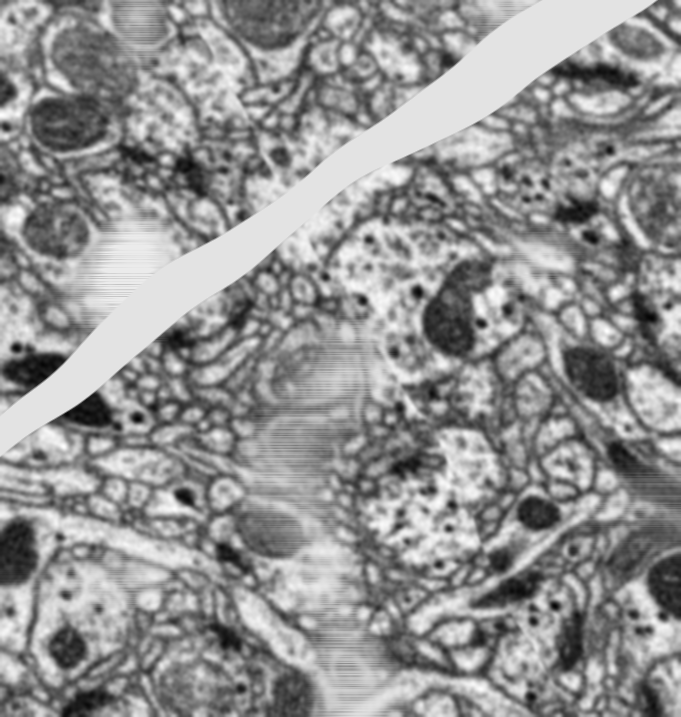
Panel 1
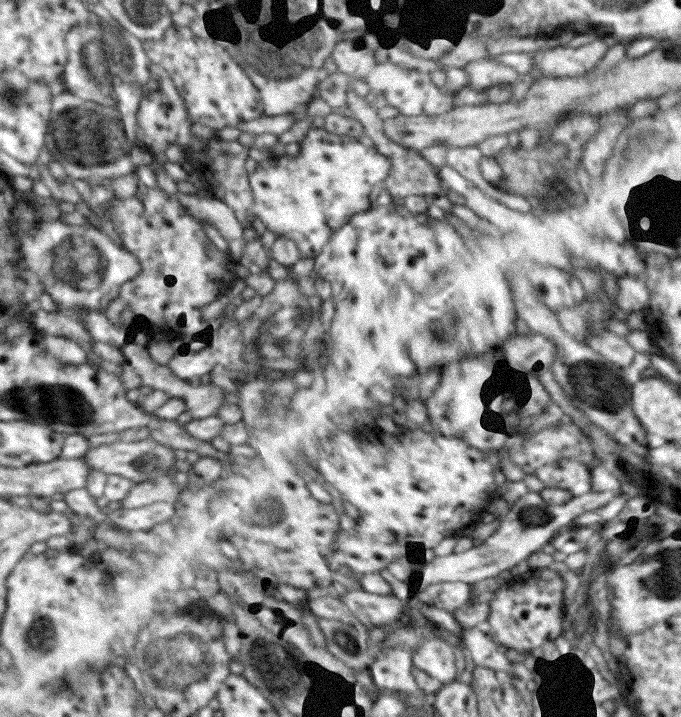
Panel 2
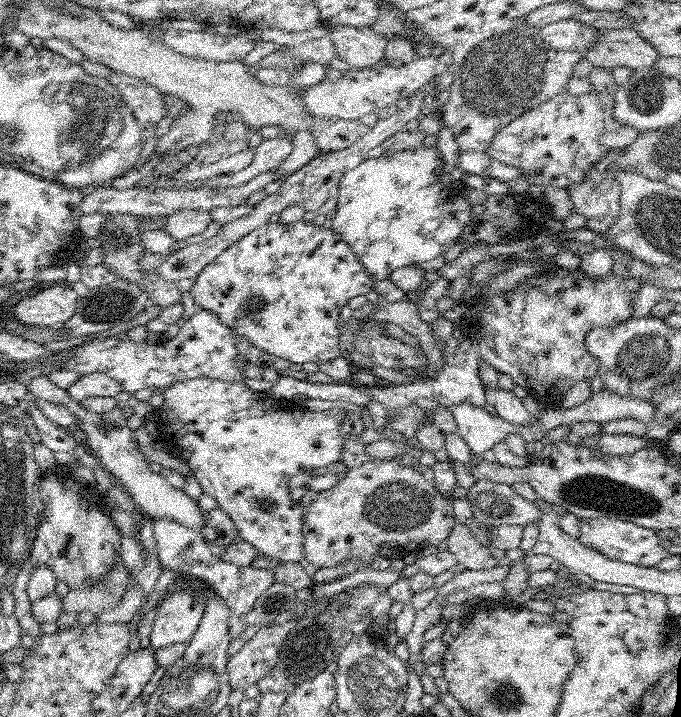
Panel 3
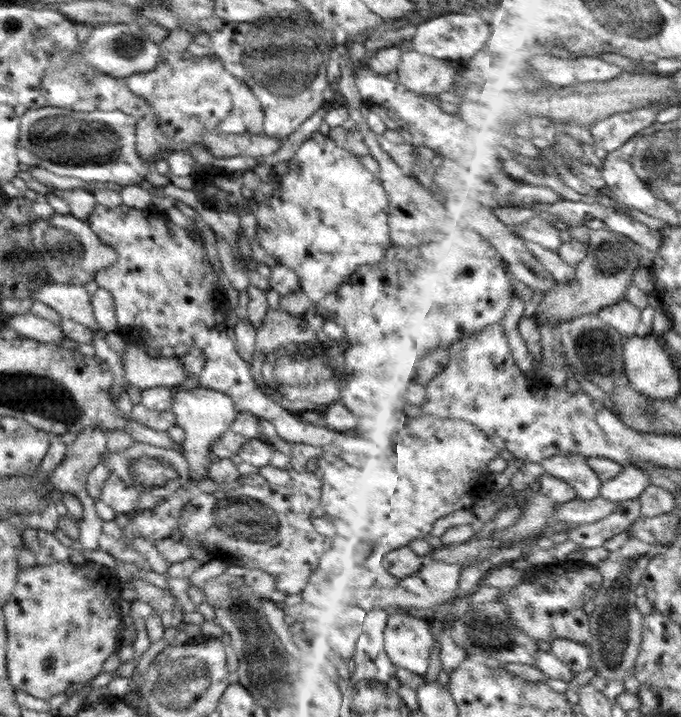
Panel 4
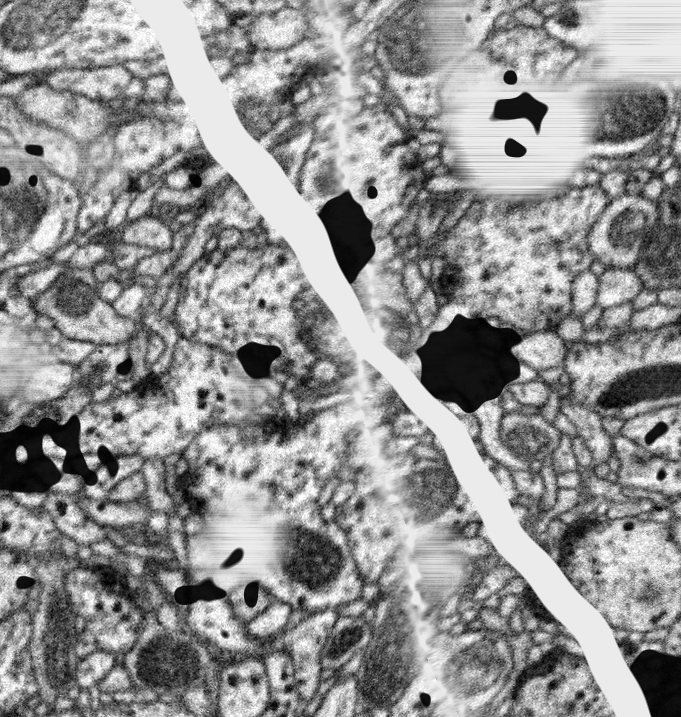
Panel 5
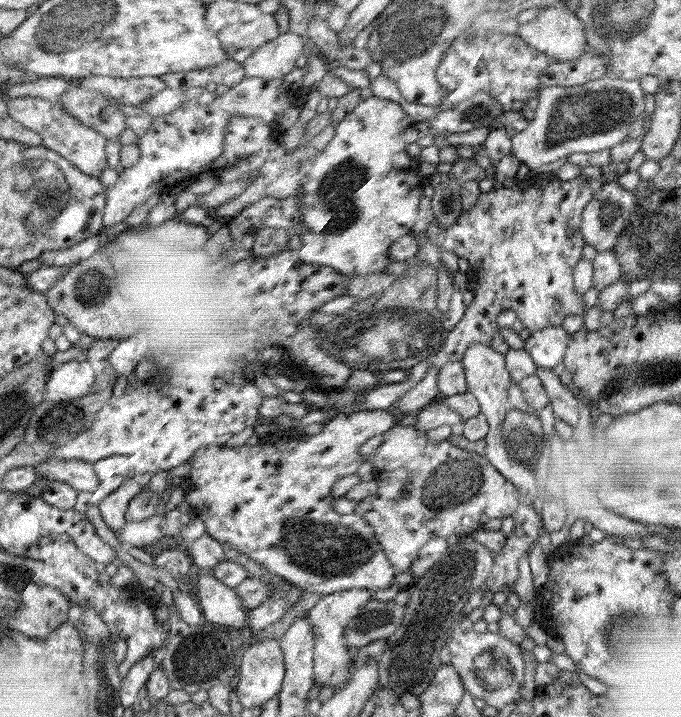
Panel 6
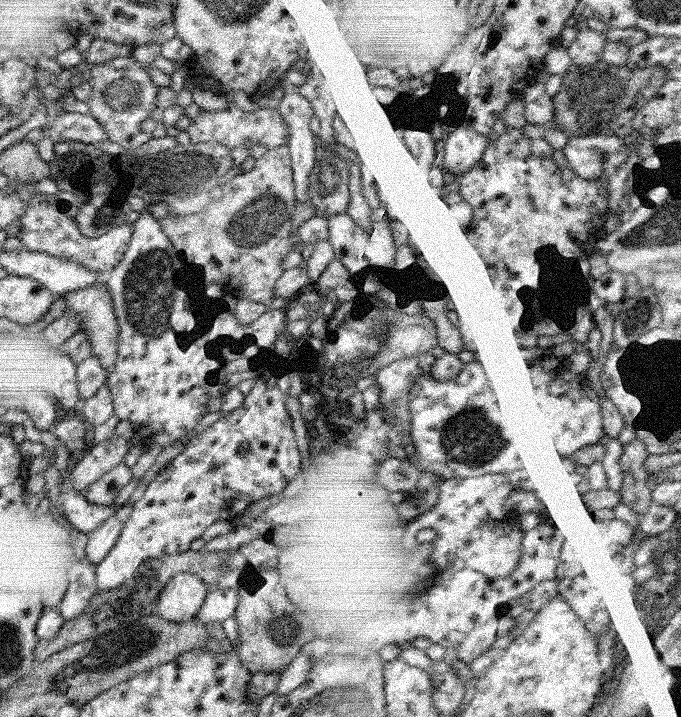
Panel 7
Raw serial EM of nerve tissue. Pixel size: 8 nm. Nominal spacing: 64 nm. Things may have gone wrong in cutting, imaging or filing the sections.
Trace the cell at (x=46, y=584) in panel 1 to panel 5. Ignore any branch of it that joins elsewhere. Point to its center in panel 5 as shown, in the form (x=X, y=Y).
(x=631, y=580)

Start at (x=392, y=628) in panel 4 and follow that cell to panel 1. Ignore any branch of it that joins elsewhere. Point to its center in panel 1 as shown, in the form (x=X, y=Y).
(x=440, y=709)

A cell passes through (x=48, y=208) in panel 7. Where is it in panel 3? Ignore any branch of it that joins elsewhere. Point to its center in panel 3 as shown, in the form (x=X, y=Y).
(x=241, y=587)

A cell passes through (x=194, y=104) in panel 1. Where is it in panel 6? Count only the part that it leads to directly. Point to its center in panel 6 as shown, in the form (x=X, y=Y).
(x=510, y=70)

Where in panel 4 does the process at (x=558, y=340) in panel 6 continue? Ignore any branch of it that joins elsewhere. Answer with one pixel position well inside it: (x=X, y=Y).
(x=142, y=371)

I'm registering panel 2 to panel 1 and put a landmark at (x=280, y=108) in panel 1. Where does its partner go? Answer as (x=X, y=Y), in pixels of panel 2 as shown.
(x=291, y=137)

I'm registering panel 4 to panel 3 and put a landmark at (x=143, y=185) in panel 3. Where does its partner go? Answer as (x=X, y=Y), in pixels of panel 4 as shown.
(x=597, y=204)

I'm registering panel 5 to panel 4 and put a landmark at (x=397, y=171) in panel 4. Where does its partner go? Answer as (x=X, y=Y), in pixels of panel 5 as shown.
(x=297, y=128)

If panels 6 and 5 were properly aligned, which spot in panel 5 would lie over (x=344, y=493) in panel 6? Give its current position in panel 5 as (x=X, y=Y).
(x=331, y=495)

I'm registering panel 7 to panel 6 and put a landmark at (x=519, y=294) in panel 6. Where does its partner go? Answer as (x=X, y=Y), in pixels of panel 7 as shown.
(x=488, y=210)

